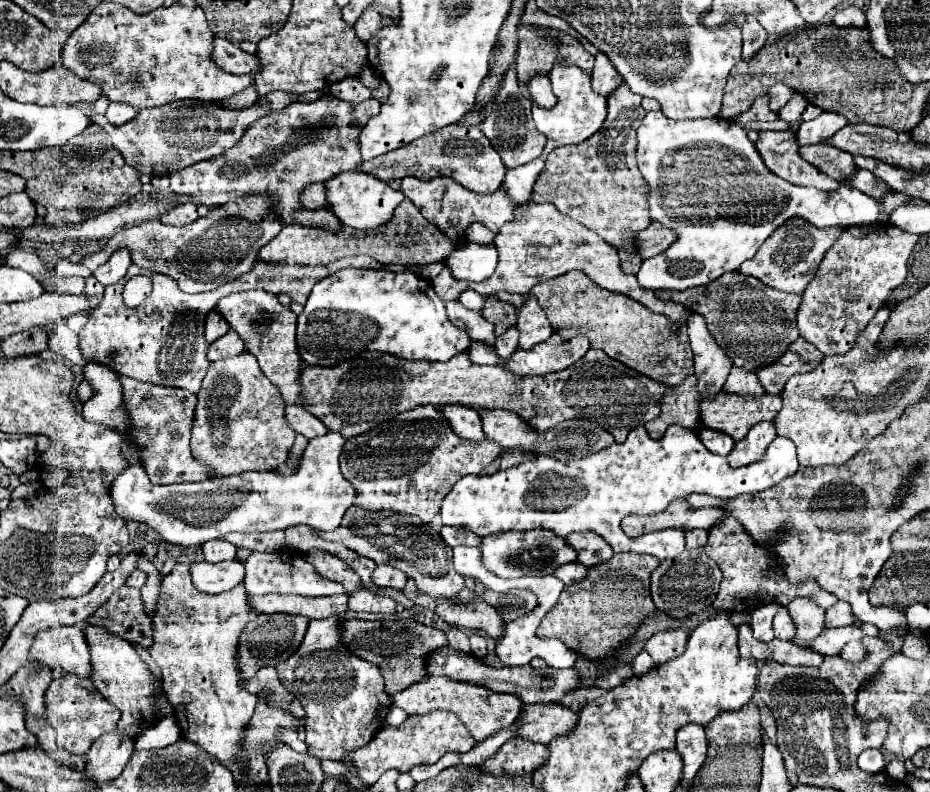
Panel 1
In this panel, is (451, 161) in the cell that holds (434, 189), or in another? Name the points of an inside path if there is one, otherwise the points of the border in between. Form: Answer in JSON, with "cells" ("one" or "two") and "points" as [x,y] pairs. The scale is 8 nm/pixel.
{"cells":"two","points":[[398,183],[403,178],[409,176],[424,181],[438,177],[449,177],[455,180],[455,182],[462,184],[467,190],[478,194]]}

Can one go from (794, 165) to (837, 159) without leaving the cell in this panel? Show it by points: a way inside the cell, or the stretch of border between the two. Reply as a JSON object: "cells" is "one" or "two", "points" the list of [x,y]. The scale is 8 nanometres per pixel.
{"cells":"two","points":[[800,147],[799,154],[807,162],[816,166],[827,176],[838,180],[840,185]]}

